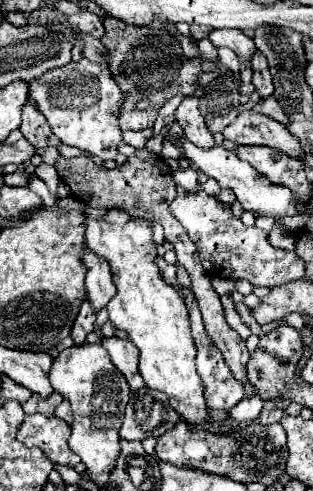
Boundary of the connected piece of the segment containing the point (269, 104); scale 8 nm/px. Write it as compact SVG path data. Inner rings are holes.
M271 96L271 98L265 98L265 100L261 100L259 102L261 106L263 106L263 114L267 114L269 118L275 118L277 122L281 122L281 124L285 124L287 126L287 112L279 106L279 102Z

